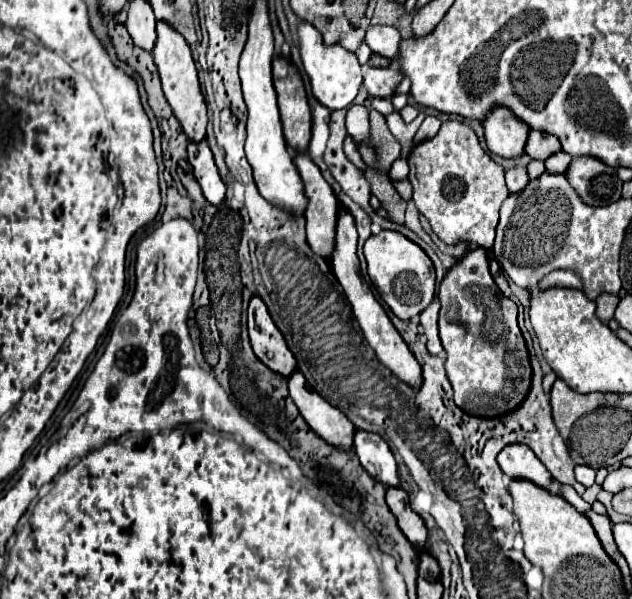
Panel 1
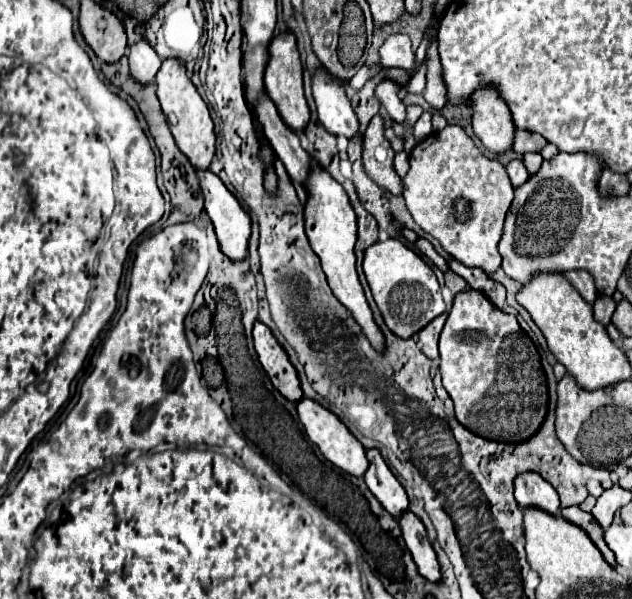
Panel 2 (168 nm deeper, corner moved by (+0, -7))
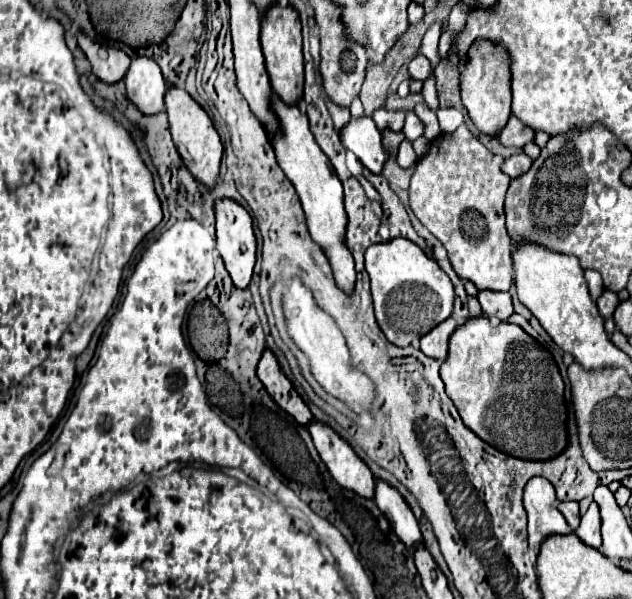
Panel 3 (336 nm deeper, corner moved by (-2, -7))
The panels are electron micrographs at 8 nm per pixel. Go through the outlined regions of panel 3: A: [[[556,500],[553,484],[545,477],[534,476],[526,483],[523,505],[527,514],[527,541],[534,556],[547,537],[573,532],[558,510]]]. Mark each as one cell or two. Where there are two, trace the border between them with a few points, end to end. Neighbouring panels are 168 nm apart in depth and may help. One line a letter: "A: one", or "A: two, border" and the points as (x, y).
A: one

